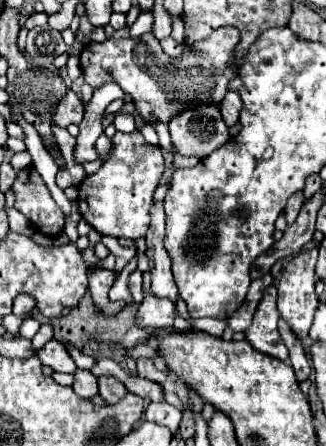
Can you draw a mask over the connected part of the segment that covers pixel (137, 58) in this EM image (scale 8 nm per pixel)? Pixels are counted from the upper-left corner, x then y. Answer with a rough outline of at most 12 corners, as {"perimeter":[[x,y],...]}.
{"perimeter":[[153,34],[87,44],[87,84],[113,80],[147,122],[221,102],[239,34],[169,58]]}

